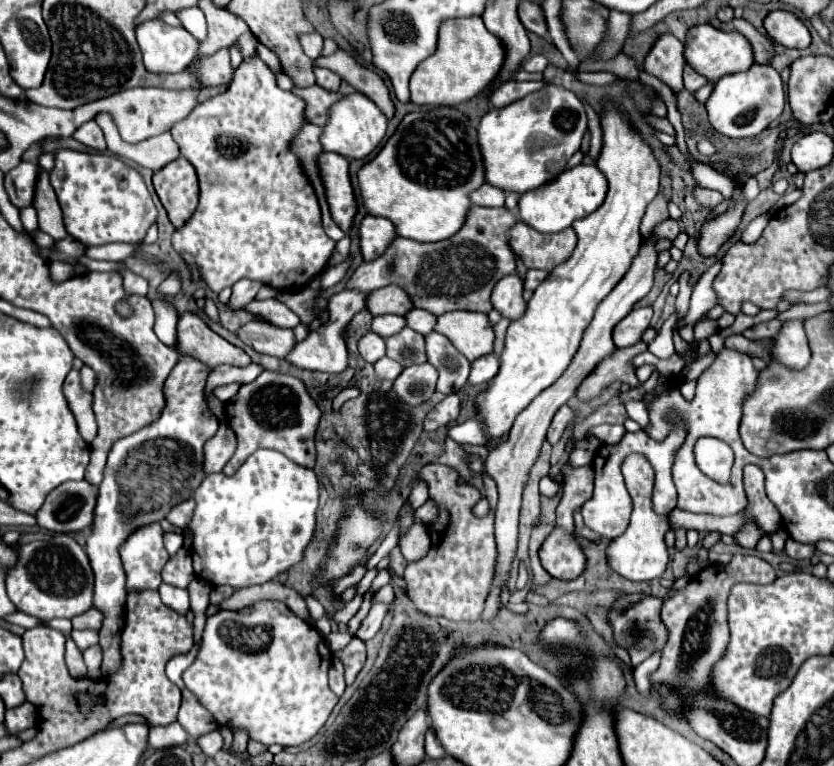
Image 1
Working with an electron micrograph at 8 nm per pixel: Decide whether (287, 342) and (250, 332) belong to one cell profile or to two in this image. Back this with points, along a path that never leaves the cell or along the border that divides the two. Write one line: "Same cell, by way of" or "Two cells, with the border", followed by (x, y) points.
Same cell, by way of (269, 333)

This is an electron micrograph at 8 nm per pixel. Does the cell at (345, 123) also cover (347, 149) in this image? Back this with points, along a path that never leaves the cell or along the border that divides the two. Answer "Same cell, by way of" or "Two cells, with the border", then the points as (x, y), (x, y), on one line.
Same cell, by way of (352, 146)

